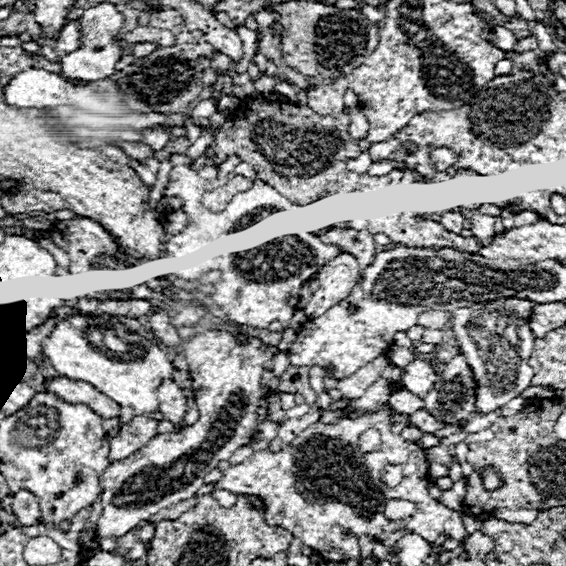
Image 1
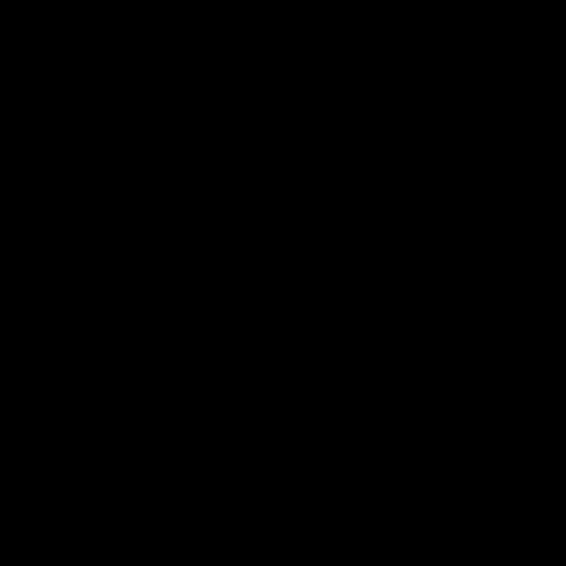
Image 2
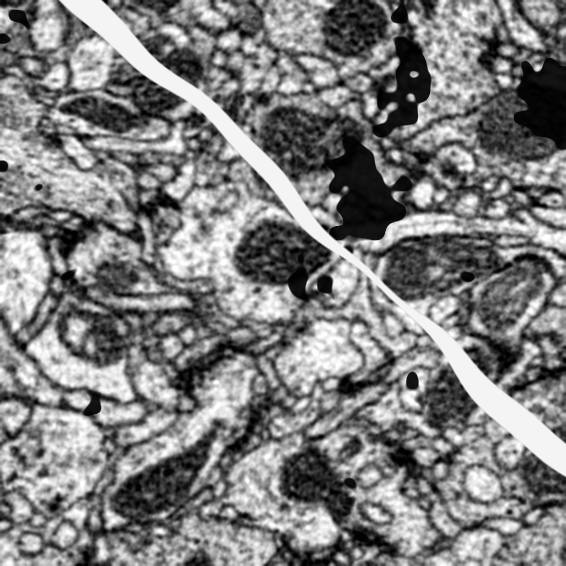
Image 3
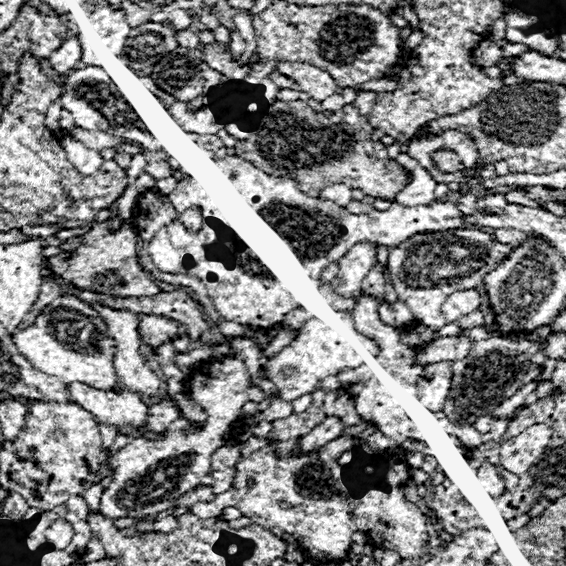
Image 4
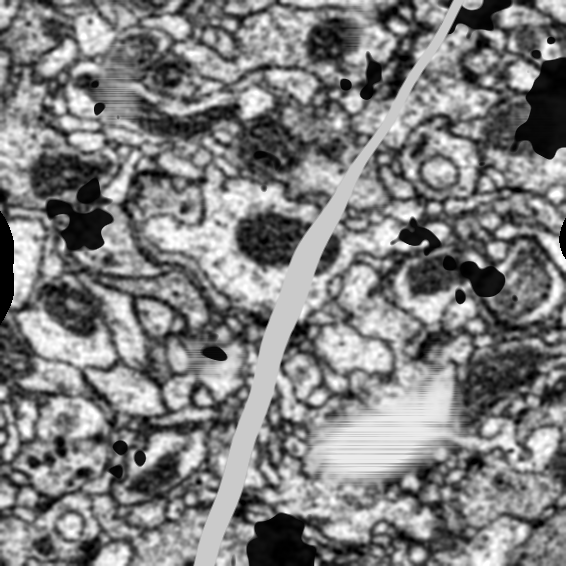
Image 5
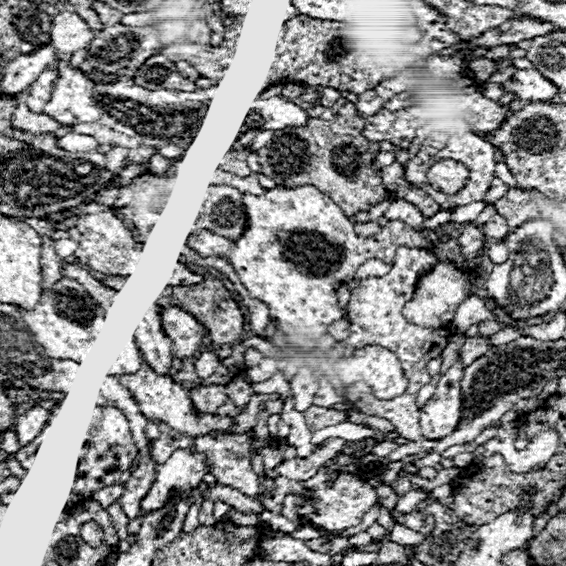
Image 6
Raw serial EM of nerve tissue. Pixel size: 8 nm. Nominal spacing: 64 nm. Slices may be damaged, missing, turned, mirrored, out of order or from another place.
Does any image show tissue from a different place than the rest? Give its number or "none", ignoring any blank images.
none

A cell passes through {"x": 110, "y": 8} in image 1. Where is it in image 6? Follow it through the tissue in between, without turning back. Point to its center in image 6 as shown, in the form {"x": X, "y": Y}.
{"x": 70, "y": 34}

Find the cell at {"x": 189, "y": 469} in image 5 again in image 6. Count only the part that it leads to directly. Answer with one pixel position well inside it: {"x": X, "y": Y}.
{"x": 183, "y": 470}

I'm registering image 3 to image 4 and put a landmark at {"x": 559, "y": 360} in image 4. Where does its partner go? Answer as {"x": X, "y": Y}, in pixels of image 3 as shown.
{"x": 545, "y": 345}

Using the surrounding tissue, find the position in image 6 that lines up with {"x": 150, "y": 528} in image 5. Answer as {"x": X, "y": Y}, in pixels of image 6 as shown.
{"x": 164, "y": 541}

